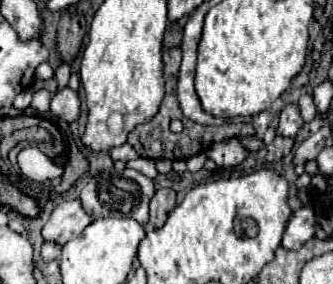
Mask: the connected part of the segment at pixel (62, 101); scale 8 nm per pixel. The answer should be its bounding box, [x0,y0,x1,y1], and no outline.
[51,86,81,122]

